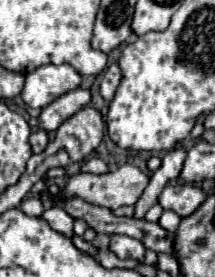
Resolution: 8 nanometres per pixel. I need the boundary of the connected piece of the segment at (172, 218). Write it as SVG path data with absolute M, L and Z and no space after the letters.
M164 210L164 214L160 216L160 226L168 232L176 232L178 230L178 224L180 224L180 216L172 210Z

